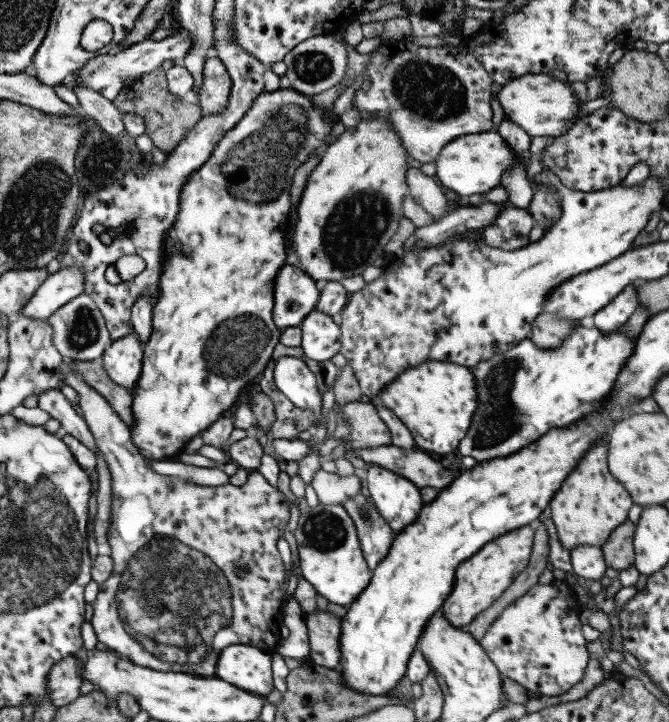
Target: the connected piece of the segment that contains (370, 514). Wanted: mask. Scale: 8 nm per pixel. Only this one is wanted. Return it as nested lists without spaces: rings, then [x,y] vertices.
[[[357,493],[355,496],[343,500],[341,505],[347,516],[353,521],[358,546],[367,569],[372,572],[373,568],[385,559],[395,532],[377,512],[370,497]]]

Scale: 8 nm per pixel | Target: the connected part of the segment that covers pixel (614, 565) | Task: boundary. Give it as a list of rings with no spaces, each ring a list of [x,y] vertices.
[[[628,520],[612,529],[600,548],[606,568],[619,571],[634,566],[633,538],[634,524]]]

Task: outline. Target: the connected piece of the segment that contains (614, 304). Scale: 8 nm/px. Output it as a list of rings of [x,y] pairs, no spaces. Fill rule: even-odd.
[[[637,281],[627,284],[605,306],[593,314],[593,324],[602,333],[619,329],[638,307],[636,295]]]

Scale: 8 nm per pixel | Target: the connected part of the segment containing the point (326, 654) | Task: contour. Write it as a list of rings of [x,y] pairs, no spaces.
[[[317,608],[302,619],[308,634],[308,661],[328,669],[338,669],[340,619]]]

